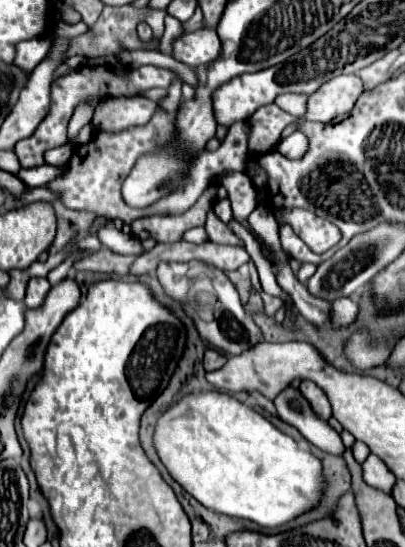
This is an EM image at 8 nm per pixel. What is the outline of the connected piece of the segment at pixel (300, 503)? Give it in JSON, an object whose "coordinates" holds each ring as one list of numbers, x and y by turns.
{"coordinates":[[189,393,173,403,157,419,153,443,169,475,203,507,223,515,279,527,309,511,321,497,321,461,227,393]]}

